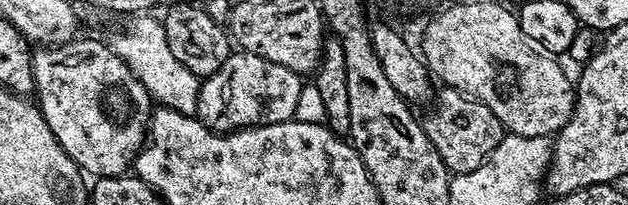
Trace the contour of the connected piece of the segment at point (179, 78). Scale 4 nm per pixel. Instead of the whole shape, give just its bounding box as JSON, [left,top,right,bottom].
[108,17,199,116]

